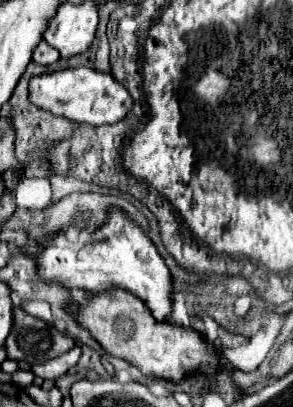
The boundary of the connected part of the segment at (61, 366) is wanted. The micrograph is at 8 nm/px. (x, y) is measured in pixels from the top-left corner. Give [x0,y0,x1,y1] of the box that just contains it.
[31,346,81,380]

